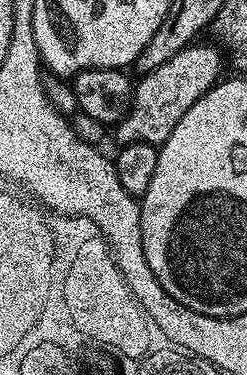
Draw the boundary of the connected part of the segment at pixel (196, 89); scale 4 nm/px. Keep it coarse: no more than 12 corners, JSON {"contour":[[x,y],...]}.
{"contour":[[189,45],[137,78],[123,142],[162,146],[218,84],[223,50]]}

